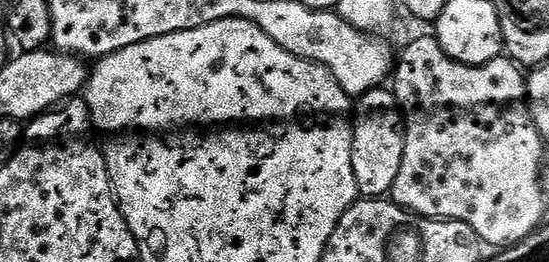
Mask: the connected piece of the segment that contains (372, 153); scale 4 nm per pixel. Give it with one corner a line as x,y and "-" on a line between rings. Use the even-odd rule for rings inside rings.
386,88
372,89
356,102
356,117
352,122
352,172
356,176
359,195
366,200
378,200
389,195
396,172
400,172
400,160
404,160
406,124
401,110
395,106
393,93

